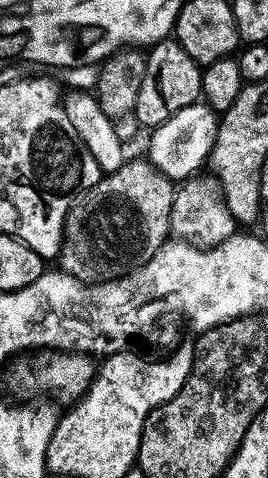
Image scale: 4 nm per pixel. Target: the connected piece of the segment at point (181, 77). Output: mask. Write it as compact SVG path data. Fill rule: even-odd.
M167 38L158 41L145 53L144 80L140 82L140 94L132 113L143 129L153 130L168 122L172 114L184 110L184 106L199 103L202 95L202 68L180 46L178 41Z

